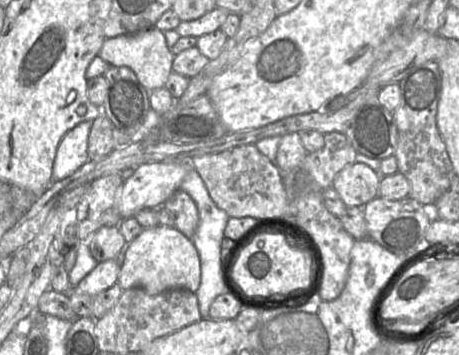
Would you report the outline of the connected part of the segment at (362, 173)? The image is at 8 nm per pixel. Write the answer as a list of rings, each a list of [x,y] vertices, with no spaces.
[[[355,162],[335,176],[332,187],[347,207],[364,207],[378,196],[381,177],[368,165]]]

